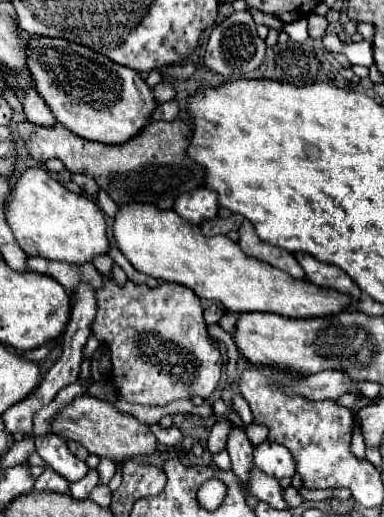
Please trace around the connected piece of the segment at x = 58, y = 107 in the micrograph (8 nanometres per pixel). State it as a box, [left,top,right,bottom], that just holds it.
[26,35,156,143]

